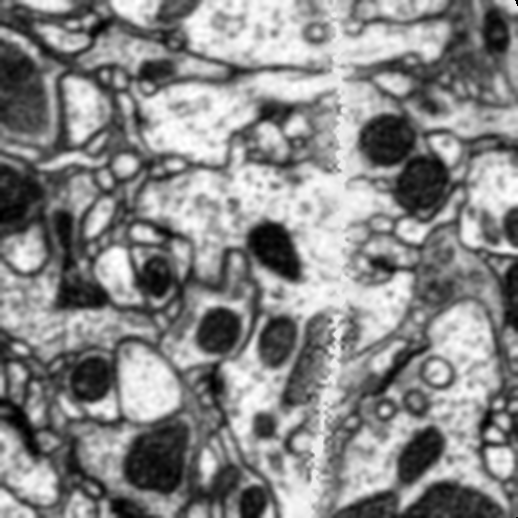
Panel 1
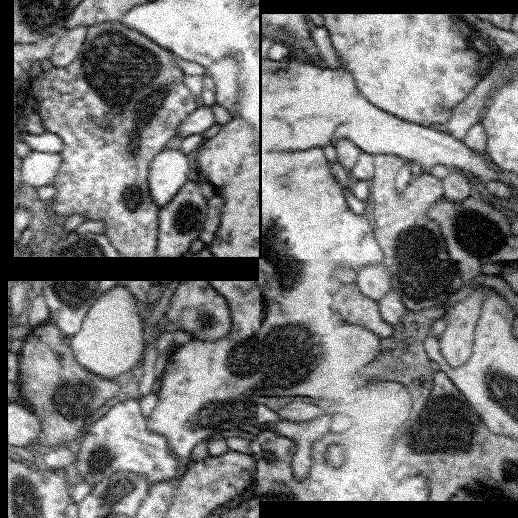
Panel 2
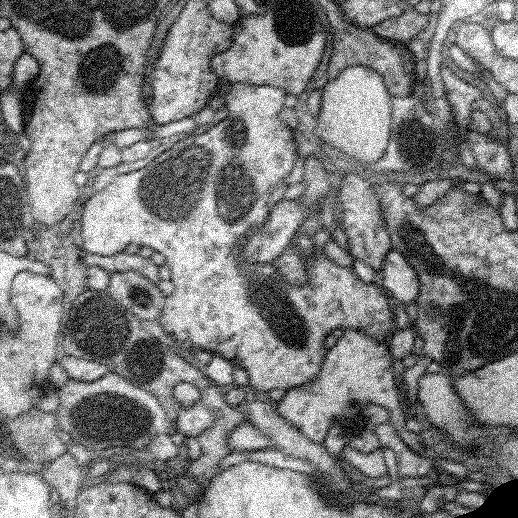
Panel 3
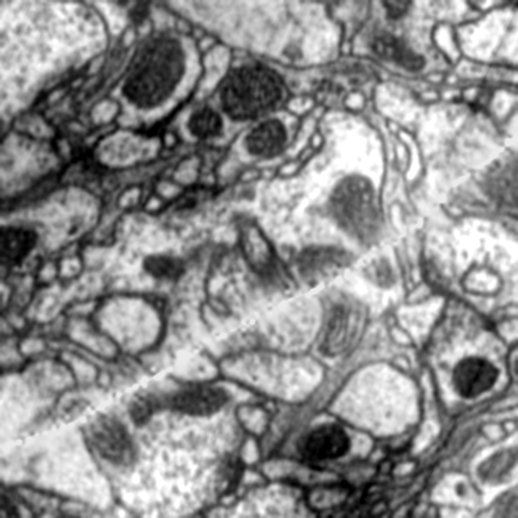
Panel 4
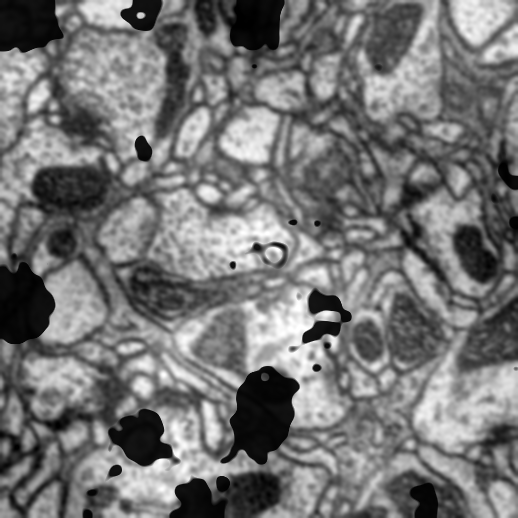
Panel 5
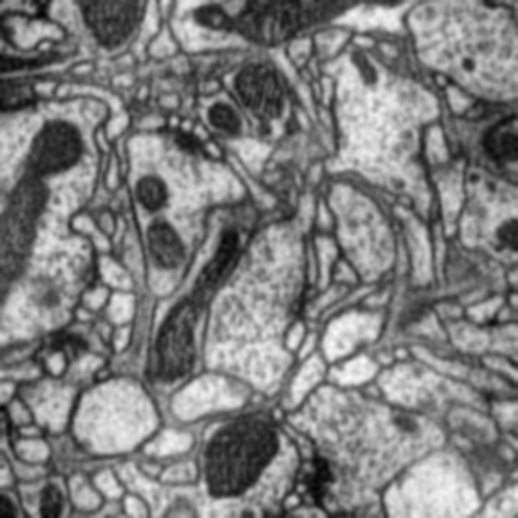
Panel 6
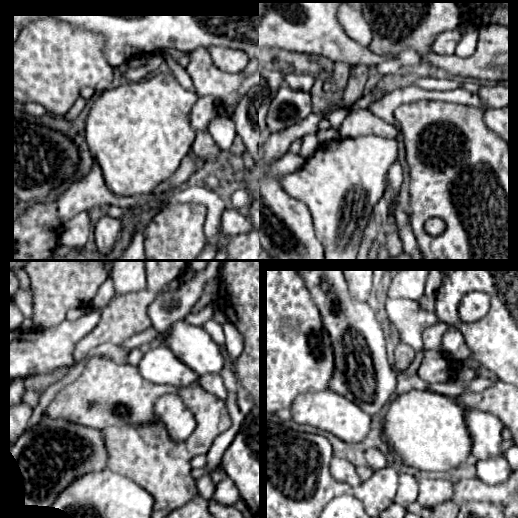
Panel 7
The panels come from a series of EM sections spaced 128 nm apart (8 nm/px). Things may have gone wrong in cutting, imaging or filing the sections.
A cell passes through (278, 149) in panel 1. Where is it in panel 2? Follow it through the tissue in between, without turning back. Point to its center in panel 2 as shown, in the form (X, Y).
(347, 155)

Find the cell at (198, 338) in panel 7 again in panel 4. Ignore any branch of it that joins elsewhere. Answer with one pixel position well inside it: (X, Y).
(131, 321)

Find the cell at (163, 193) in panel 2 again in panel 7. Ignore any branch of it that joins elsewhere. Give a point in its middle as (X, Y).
(159, 366)

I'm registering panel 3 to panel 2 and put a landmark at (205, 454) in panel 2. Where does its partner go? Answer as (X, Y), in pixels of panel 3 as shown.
(214, 89)

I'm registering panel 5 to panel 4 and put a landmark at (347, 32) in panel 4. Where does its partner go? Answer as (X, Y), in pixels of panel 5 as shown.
(426, 448)

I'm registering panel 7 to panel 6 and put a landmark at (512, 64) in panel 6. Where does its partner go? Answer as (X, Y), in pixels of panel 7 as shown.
(18, 79)

